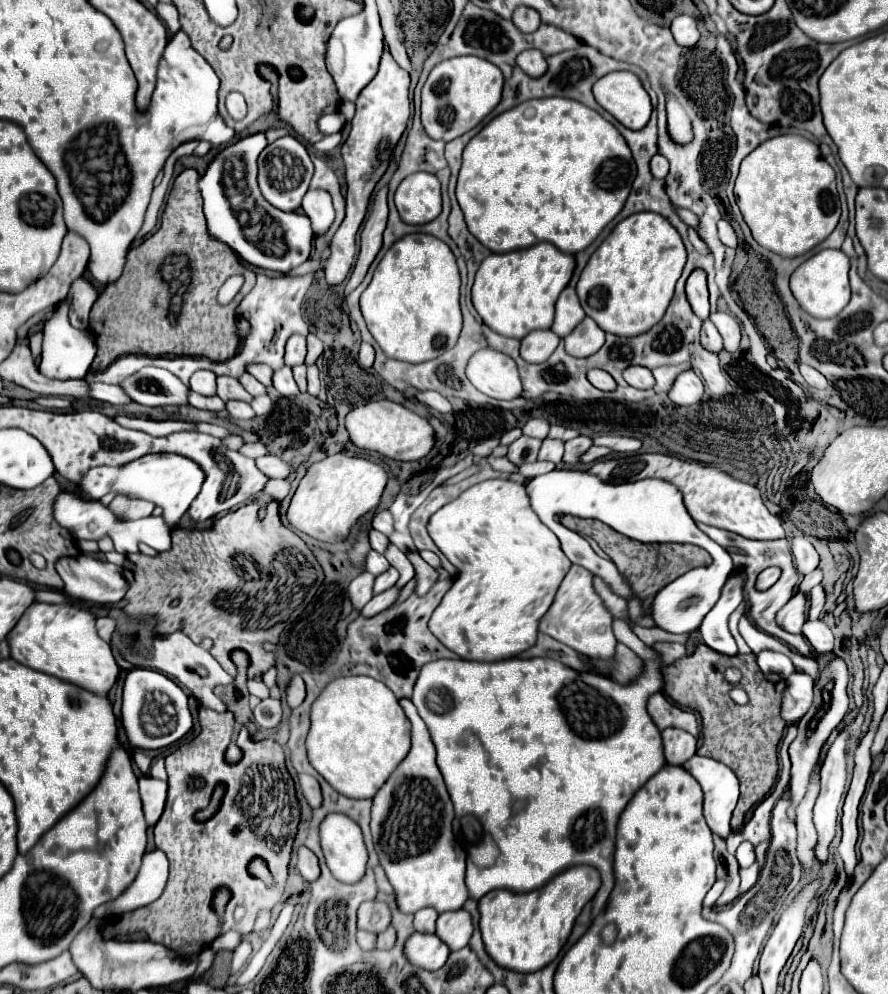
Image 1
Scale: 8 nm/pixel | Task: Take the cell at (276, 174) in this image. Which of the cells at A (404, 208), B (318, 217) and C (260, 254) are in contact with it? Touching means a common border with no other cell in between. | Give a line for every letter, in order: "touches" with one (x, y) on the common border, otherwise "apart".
A: apart
B: touches (303, 197)
C: touches (260, 188)

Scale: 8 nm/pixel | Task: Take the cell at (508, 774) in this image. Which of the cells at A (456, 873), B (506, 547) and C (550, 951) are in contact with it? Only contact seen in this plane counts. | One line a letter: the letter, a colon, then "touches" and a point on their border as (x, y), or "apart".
A: touches (428, 731)
B: touches (487, 661)
C: touches (521, 891)

